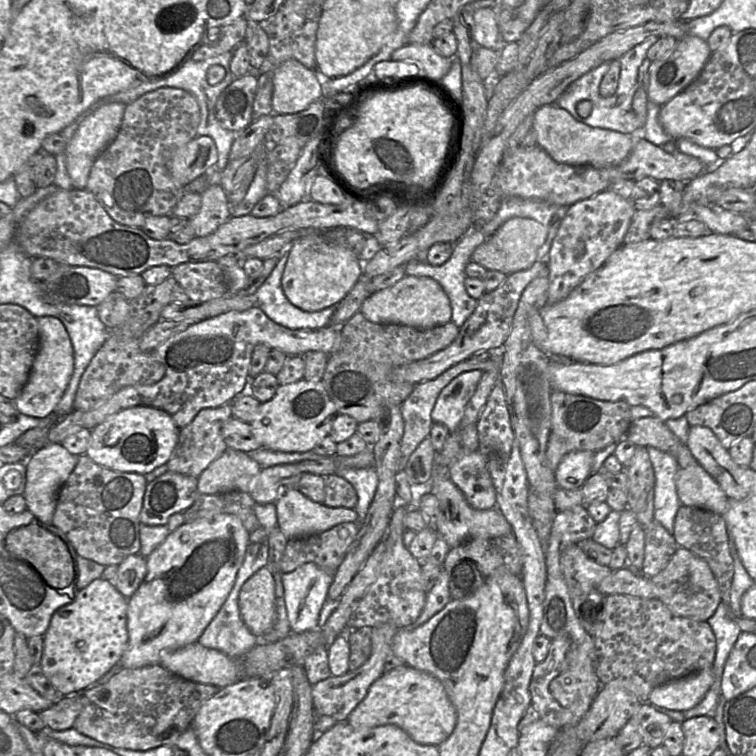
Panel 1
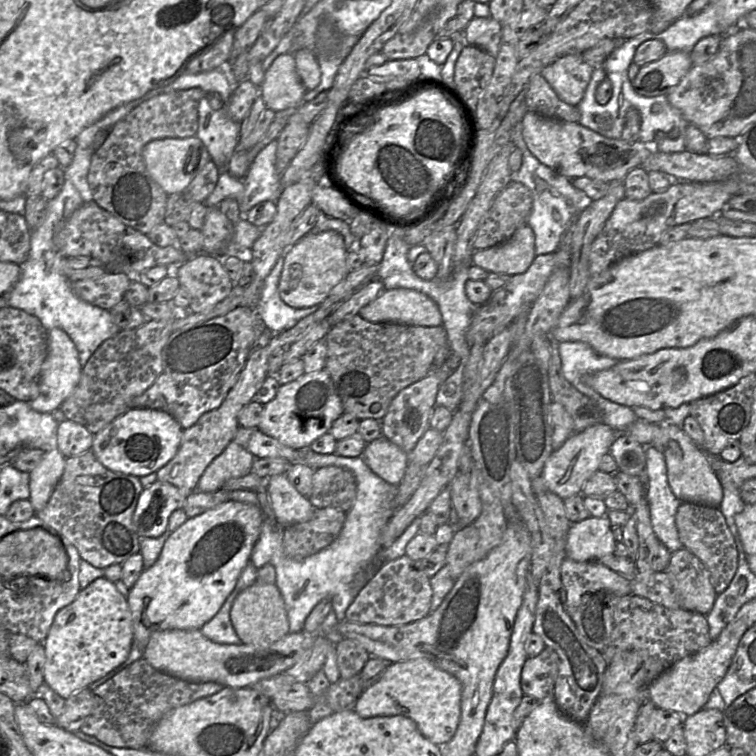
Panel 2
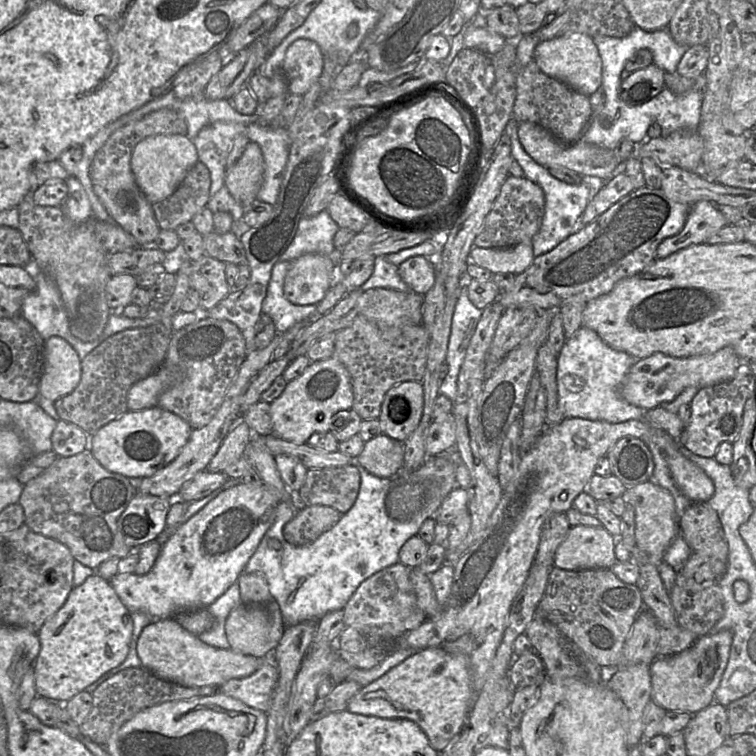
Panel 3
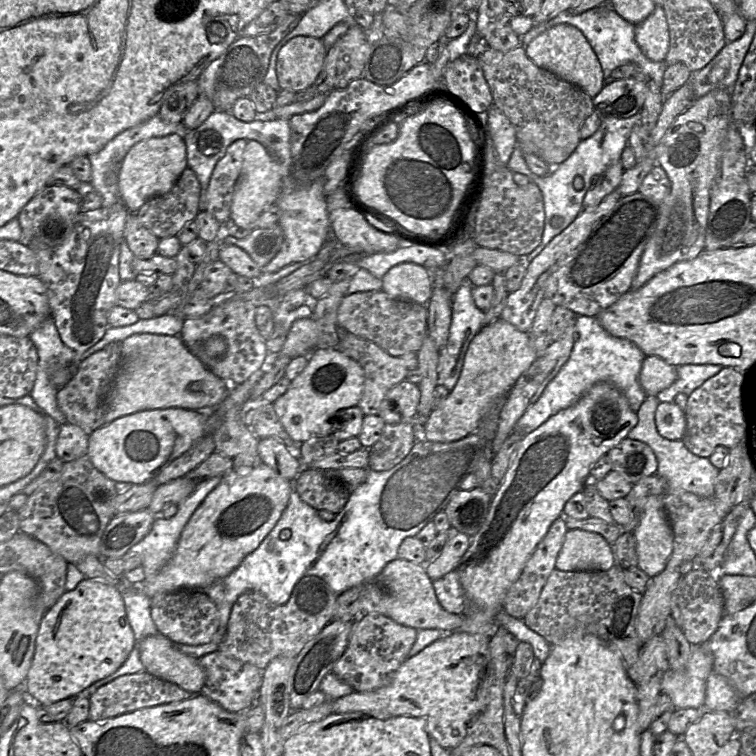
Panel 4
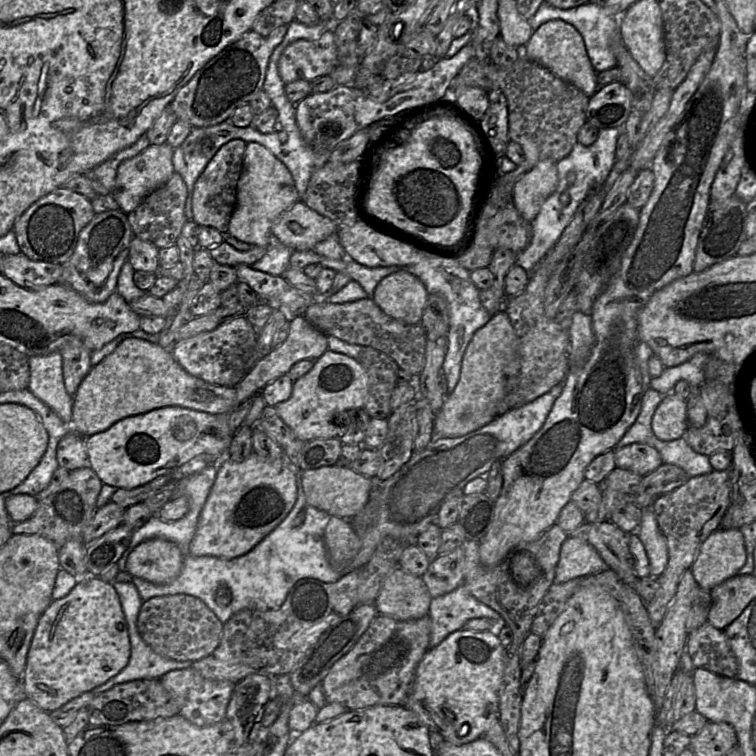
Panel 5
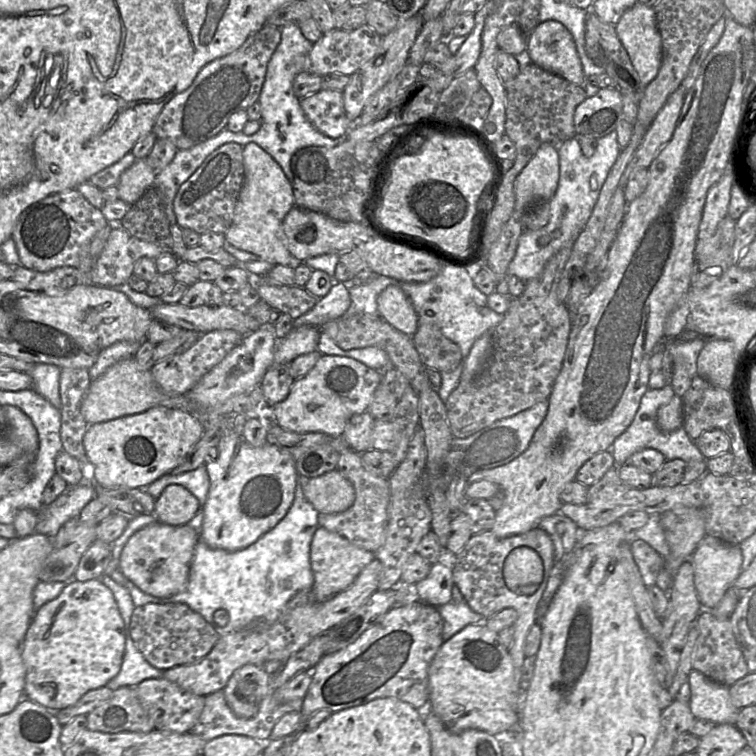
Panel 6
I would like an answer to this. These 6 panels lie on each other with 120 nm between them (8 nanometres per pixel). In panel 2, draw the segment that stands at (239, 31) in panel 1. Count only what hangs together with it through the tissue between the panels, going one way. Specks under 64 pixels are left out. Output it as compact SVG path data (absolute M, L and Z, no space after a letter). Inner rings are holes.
M235 30L224 33L214 46L205 53L195 57L186 67L188 74L212 71L227 62L233 45Z

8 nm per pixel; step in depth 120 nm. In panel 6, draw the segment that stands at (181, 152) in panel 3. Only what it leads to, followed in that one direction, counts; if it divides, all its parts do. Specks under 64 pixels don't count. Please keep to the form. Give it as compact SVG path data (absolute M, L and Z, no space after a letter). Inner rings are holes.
M146 158L136 160L121 174L119 183L116 185L119 199L134 205L153 185L157 174Z

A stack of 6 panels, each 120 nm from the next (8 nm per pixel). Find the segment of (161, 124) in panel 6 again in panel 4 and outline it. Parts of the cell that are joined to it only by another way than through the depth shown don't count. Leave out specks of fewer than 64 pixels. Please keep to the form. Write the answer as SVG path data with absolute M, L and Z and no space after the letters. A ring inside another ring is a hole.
M289 13L283 23L270 33L252 37L240 35L201 72L197 78L199 95L209 98L216 111L230 111L237 99L249 97L254 88L263 82L273 49L297 26L301 17Z

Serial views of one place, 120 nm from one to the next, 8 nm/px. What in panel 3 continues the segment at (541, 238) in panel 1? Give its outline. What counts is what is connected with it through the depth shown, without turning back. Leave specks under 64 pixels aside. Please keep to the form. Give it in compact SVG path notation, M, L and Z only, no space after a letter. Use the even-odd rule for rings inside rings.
M523 242L503 248L481 248L470 251L471 263L488 269L493 274L524 272L534 260L532 242Z

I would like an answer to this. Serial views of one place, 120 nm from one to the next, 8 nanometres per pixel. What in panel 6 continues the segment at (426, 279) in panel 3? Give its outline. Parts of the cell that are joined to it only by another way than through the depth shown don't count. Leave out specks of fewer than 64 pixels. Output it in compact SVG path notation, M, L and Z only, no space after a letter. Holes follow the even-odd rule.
M387 286L377 297L379 316L399 331L412 336L418 328L418 315L404 291Z

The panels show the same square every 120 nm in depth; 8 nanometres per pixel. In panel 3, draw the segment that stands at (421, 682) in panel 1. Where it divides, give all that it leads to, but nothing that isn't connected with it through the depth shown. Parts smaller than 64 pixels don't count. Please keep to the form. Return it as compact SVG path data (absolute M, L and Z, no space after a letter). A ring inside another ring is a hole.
M430 647L414 652L377 680L361 687L346 709L366 716L412 720L441 753L464 728L475 697L468 658Z

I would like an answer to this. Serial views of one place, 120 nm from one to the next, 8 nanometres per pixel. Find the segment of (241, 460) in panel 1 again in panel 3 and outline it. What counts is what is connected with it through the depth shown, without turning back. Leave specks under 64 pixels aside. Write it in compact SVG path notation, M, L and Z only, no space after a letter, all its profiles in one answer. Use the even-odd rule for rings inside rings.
M241 421L228 432L206 470L212 473L223 472L228 465L243 457L245 449L251 440L251 434L252 431L249 426Z

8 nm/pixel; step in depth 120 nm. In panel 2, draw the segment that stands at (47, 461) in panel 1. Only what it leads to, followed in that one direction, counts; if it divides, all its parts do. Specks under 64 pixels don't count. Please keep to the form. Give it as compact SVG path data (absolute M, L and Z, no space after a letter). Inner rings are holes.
M56 448L45 450L38 465L29 473L28 500L35 513L47 505L63 474L65 459Z

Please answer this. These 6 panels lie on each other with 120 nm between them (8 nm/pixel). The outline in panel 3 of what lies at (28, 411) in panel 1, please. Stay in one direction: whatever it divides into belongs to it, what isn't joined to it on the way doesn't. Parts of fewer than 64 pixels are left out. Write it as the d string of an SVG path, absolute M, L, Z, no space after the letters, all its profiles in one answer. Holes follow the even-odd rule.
M51 336L45 340L43 373L39 396L55 402L71 393L81 379L81 360L63 338Z

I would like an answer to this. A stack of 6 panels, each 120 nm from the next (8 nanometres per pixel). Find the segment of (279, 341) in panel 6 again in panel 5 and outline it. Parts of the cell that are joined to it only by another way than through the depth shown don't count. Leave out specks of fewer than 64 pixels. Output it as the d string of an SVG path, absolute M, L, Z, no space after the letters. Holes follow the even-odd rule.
M296 316L290 322L289 333L285 341L261 357L236 385L237 406L249 397L260 393L270 382L286 375L295 363L301 360L317 360L327 349L326 334L309 323L304 316Z

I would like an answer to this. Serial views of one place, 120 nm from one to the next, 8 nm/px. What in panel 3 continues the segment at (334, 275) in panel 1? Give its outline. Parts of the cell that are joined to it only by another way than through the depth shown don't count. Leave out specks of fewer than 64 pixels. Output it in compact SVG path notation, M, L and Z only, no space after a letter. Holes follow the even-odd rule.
M308 253L290 262L284 297L295 305L316 305L337 278L338 263L329 256Z

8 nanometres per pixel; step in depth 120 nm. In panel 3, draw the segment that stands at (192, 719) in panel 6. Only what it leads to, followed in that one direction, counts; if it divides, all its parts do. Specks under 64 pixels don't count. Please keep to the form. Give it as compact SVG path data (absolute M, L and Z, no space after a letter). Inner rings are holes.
M263 657L259 668L245 678L230 679L218 690L247 706L267 712L272 692L279 678L278 668L270 657Z

